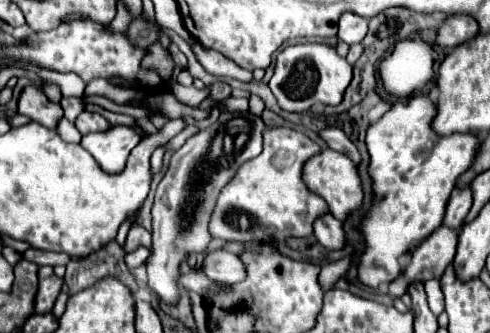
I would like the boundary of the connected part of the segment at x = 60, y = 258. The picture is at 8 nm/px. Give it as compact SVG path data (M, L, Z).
M29 248L25 253L22 254L25 260L36 263L38 266L49 265L66 265L70 260L71 256L66 253L56 253L50 251L43 251L35 248Z

